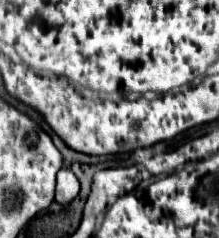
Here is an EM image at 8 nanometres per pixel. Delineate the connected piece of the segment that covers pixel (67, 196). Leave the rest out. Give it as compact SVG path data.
M62 168L56 174L56 202L70 204L78 196L78 192L80 192L80 184L74 172L70 168Z

